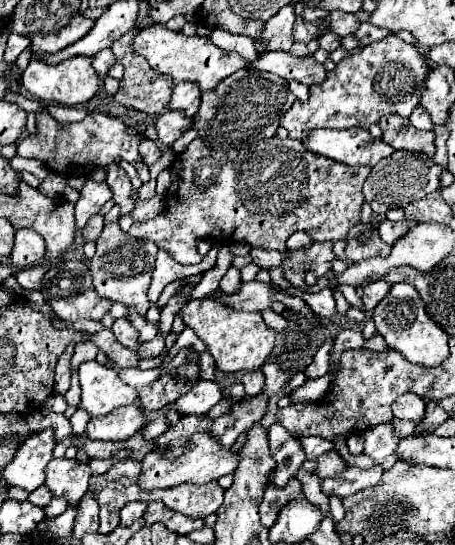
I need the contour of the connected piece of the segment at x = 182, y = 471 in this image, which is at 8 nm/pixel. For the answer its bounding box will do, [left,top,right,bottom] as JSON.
[139,433,239,491]

